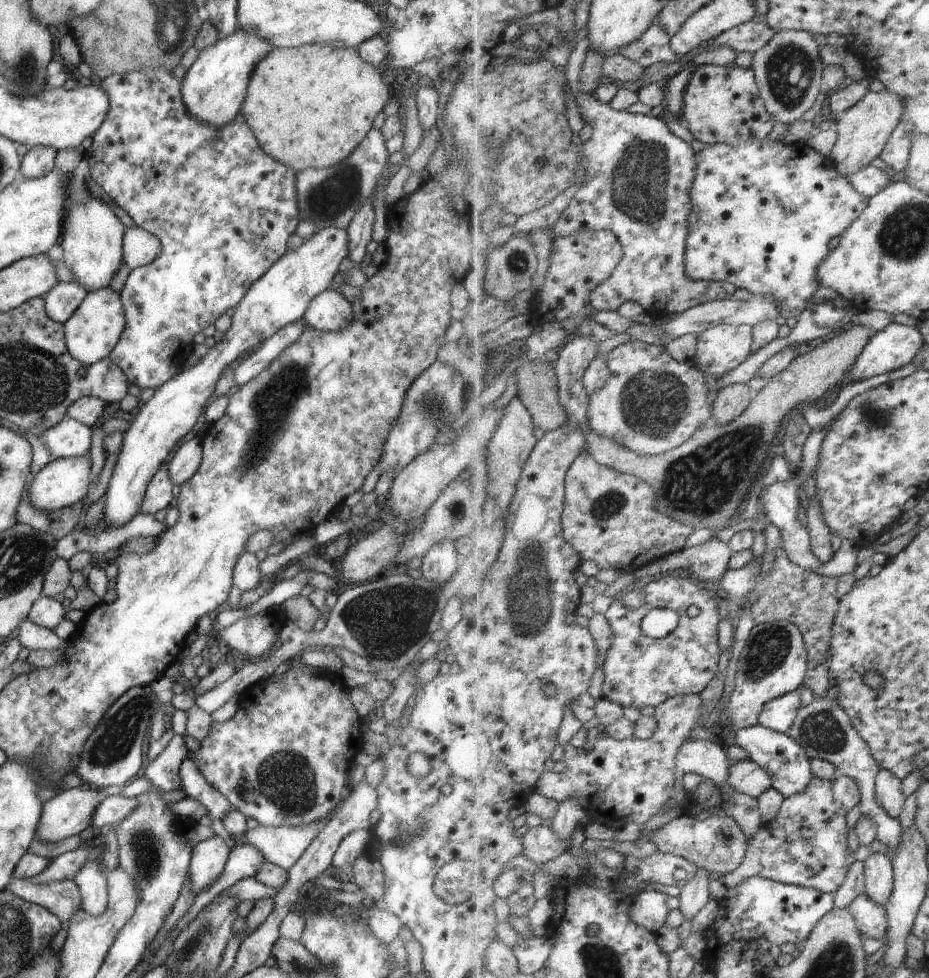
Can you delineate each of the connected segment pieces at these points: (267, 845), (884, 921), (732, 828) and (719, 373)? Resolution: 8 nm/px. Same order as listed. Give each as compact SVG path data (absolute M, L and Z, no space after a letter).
M335 808L331 809L330 813L306 825L290 827L257 825L245 830L244 840L252 844L263 855L265 861L287 870L329 822L334 810Z
M865 892L859 894L848 906L857 928L865 937L882 940L889 930L886 906L877 904Z
M724 811L709 813L709 817L703 821L683 815L677 820L670 822L667 826L664 826L649 842L653 842L658 850L664 853L673 853L674 855L686 858L689 862L695 863L698 868L707 868L707 870L711 870L713 873L725 876L739 868L747 855L750 844L739 824Z
M717 324L697 338L695 360L698 369L719 382L725 374L733 372L747 360L753 342L753 327Z

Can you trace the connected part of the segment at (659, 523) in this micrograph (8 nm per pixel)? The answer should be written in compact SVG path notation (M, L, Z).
M584 451L566 475L566 509L562 515L564 539L584 560L594 561L600 569L637 571L650 564L650 557L664 558L685 551L693 526L667 517L658 511L654 487L628 473L604 466Z

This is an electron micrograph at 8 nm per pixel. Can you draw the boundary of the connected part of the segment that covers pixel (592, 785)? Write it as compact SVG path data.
M679 695L670 698L655 709L655 717L658 720L658 729L649 739L619 740L611 735L601 734L594 742L594 747L587 751L585 748L578 748L565 743L563 747L562 761L566 769L562 773L552 773L547 771L542 774L538 782L537 792L540 795L550 799L555 799L559 804L567 799L574 799L580 807L584 807L590 814L593 822L603 823L613 829L621 829L625 824L634 822L638 825L645 824L650 818L653 818L659 811L662 811L667 802L671 800L673 788L675 788L675 758L677 758L679 749L691 736L695 727L701 725L701 716L703 716L703 698L700 695Z

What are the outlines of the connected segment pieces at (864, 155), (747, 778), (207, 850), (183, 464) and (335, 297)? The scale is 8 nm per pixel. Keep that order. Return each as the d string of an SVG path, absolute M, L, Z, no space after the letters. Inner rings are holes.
M888 90L881 93L870 91L859 104L839 115L835 126L839 138L831 154L838 174L846 178L853 170L857 172L869 166L875 158L880 158L895 128L902 121L903 110L905 110L905 102L903 98L899 98L899 94L893 94Z
M752 759L733 762L727 783L733 786L733 790L755 799L773 788L773 780L771 780L769 772L766 772Z
M216 835L193 846L188 866L191 896L197 896L201 888L205 888L217 878L227 860L229 851L229 846L220 836Z
M197 436L187 440L185 444L181 444L175 450L173 458L167 464L167 474L169 474L169 480L175 489L179 487L181 482L185 482L195 474L200 464L201 454L202 443Z
M327 289L308 303L301 316L308 327L328 332L347 327L351 318L350 303L338 291Z

